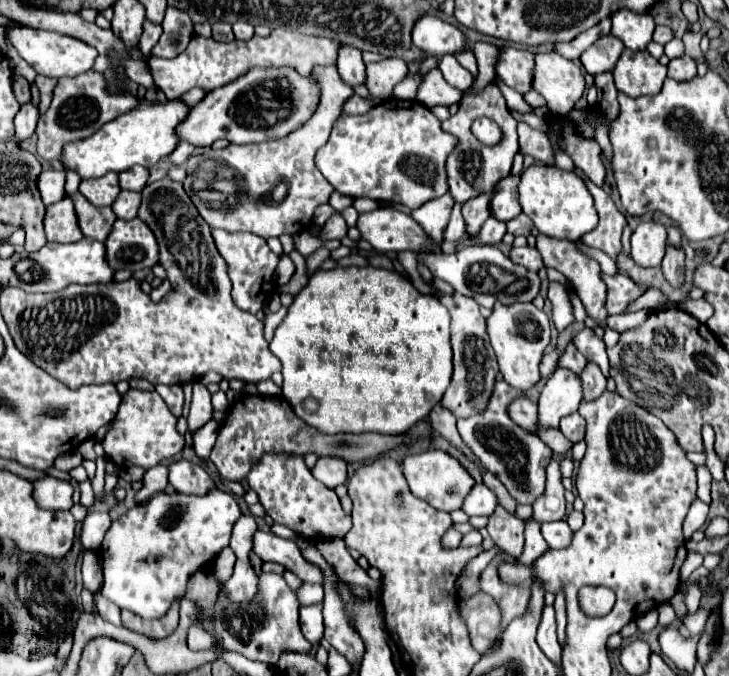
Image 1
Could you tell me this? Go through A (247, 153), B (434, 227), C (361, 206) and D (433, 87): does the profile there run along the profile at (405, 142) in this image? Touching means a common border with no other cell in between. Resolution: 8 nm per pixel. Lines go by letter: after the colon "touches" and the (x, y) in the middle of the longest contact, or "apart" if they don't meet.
A: touches (317, 152)
B: touches (430, 199)
C: touches (369, 198)
D: touches (422, 103)

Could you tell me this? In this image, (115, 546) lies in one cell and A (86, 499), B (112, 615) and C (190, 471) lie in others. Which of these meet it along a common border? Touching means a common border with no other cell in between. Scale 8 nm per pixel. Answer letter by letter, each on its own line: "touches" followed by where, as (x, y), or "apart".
A: apart
B: touches (105, 598)
C: touches (196, 495)

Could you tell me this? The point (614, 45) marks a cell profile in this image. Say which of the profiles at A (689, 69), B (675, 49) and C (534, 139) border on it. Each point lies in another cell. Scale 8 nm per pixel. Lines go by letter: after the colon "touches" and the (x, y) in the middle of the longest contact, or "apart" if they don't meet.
A: apart
B: apart
C: apart

